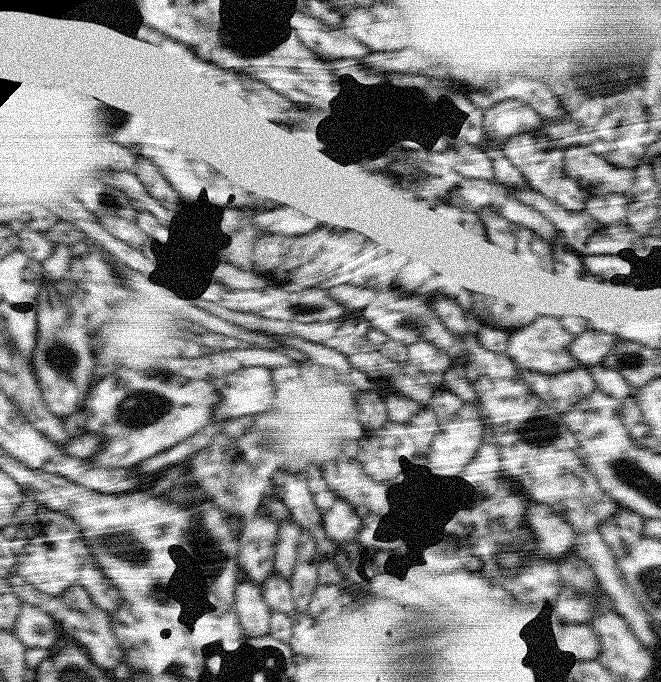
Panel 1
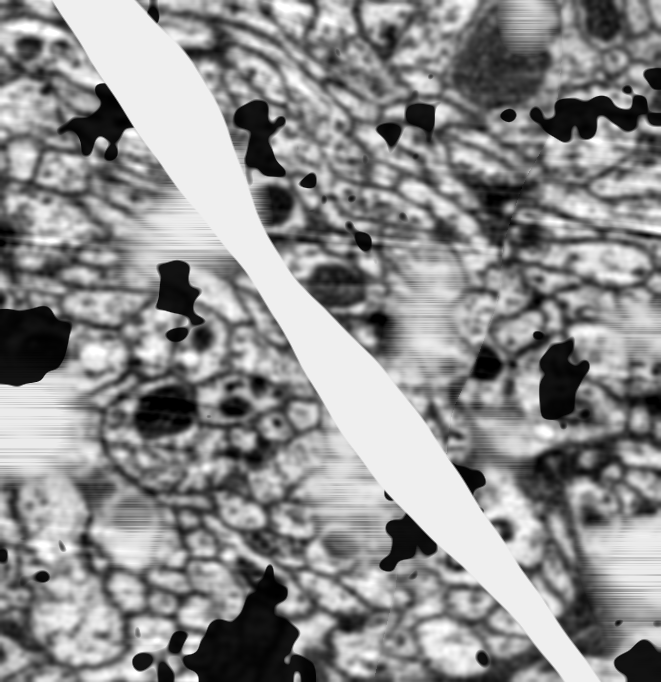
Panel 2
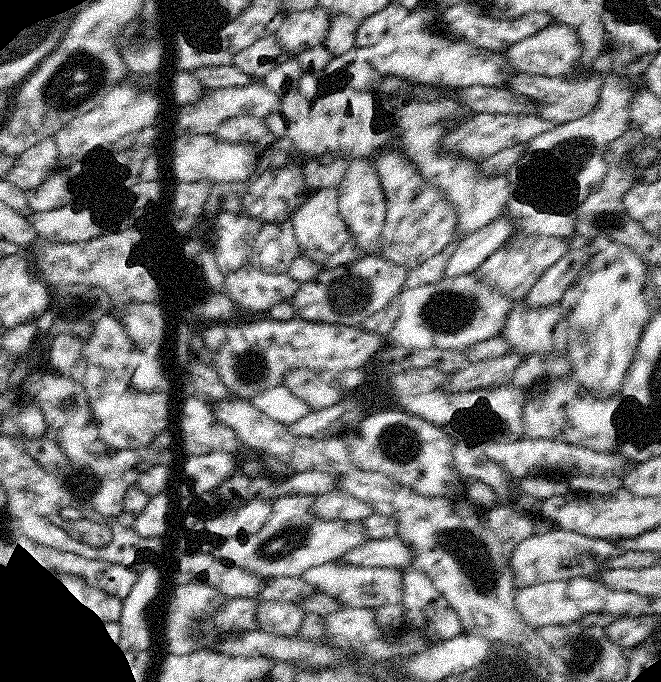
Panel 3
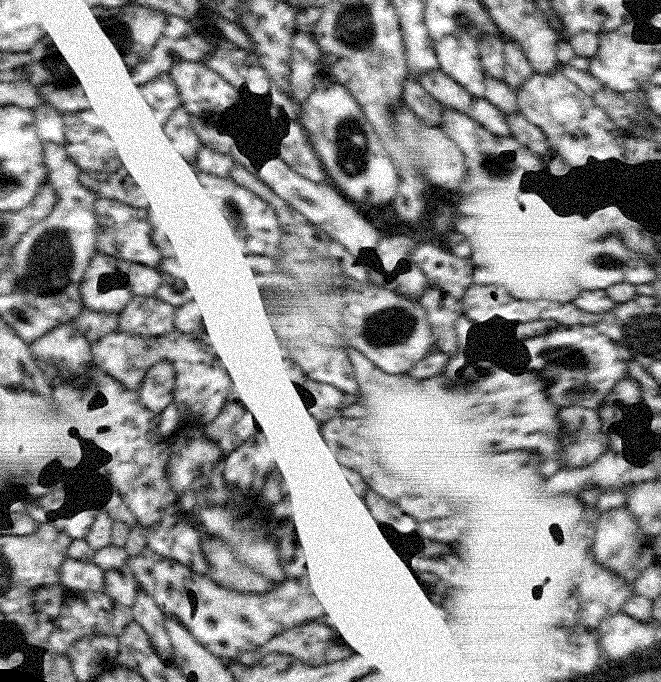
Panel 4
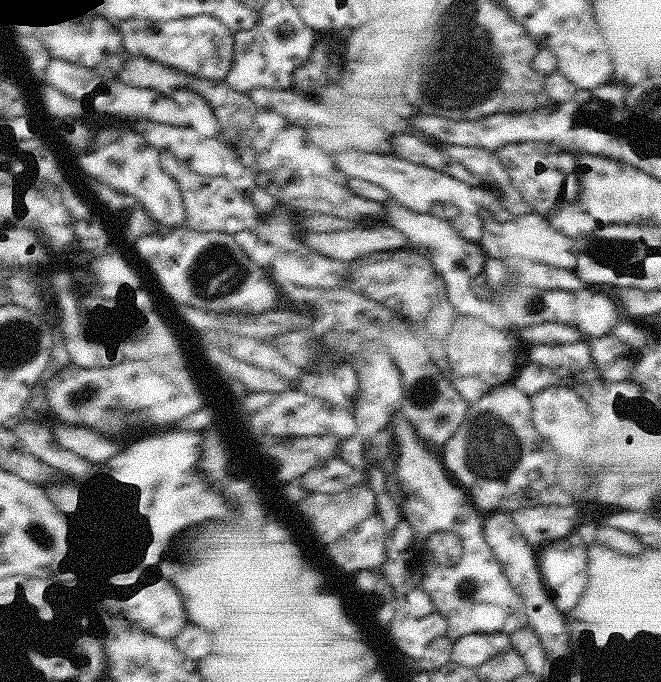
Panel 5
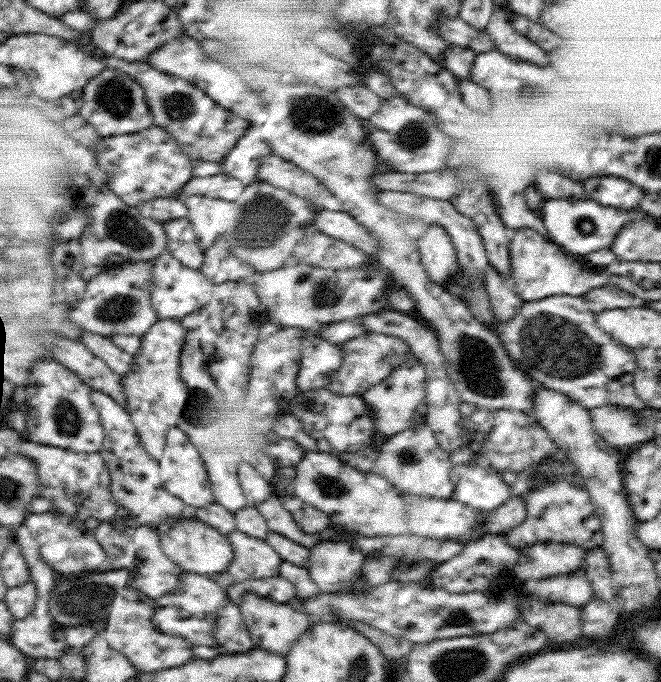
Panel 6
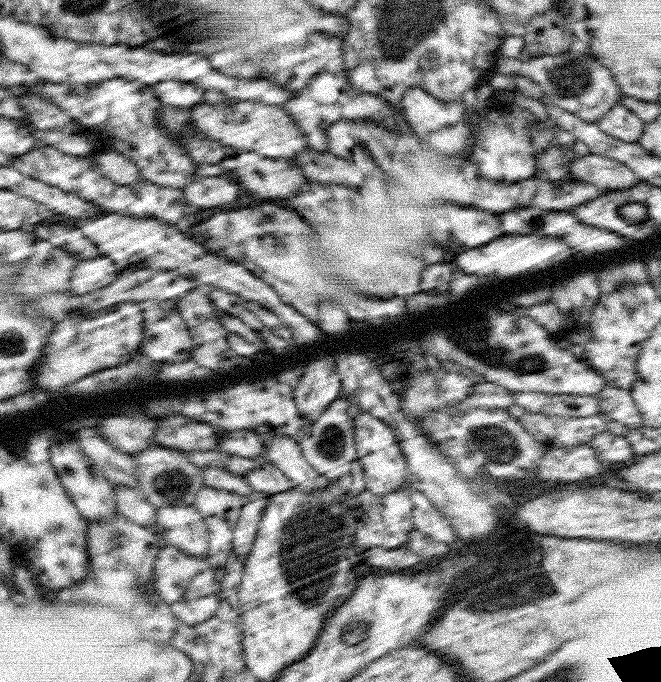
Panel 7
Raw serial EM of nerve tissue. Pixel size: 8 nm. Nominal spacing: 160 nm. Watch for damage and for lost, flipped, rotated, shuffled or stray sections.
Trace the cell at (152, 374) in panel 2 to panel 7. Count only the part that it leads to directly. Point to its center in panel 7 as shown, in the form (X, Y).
(107, 339)

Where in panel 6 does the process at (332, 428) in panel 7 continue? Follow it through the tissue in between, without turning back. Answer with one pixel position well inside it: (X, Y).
(410, 459)

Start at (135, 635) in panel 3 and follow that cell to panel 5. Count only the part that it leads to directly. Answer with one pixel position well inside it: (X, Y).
(632, 256)

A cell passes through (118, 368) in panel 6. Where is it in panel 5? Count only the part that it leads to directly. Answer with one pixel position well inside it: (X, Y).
(36, 438)

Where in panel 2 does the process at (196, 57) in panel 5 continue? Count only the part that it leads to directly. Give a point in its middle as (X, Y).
(294, 17)

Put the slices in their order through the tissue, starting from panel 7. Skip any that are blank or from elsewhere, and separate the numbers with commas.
7, 1, 2, 5, 6, 3, 4

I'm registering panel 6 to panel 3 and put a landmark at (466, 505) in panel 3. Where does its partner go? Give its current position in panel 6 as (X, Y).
(401, 55)

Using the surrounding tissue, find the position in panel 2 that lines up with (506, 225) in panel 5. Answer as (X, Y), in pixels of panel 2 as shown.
(533, 181)

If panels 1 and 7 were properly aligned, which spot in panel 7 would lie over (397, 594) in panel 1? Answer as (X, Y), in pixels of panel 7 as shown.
(297, 501)

